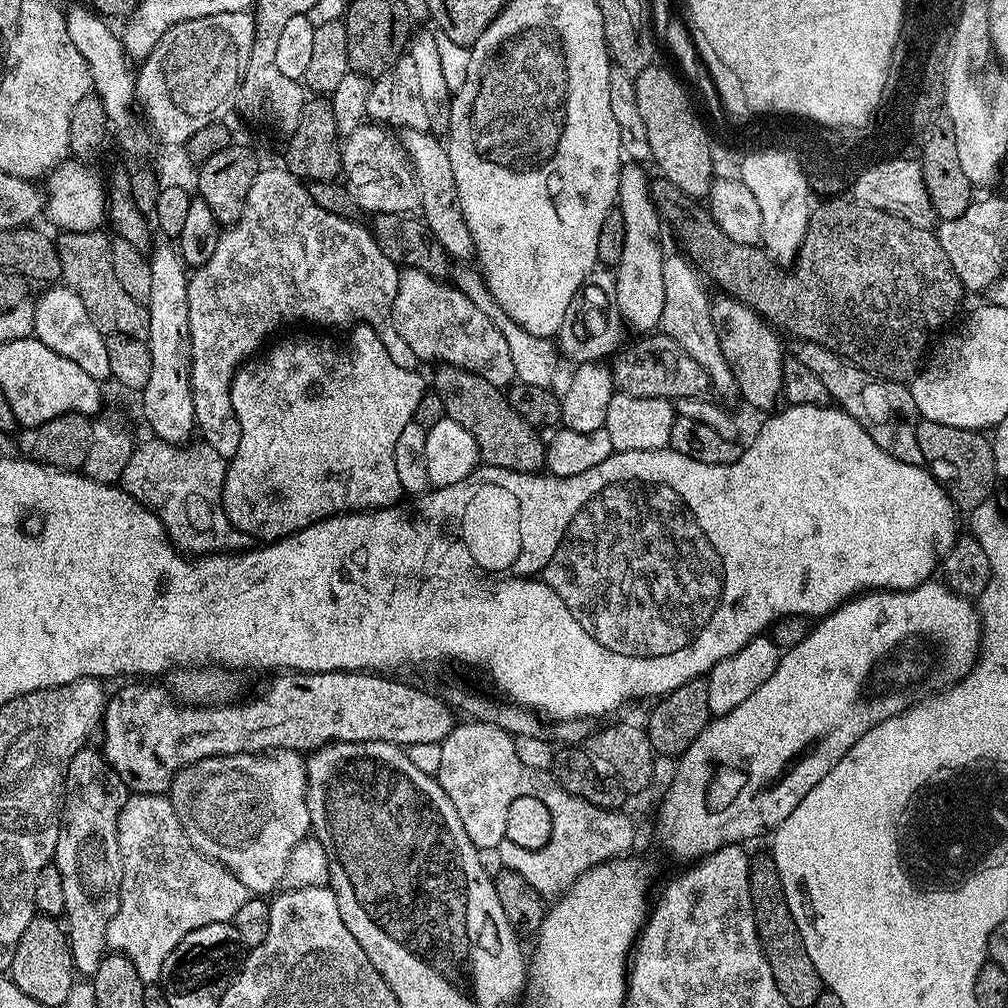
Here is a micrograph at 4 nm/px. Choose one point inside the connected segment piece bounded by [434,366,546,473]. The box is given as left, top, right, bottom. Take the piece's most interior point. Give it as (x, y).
(505, 440)

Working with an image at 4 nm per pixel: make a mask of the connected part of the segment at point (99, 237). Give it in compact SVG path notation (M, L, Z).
M61 231L55 237L60 263L60 280L78 298L82 298L82 306L86 306L86 314L90 314L90 322L98 326L105 337L125 336L135 340L147 341L150 334L150 314L141 301L130 298L126 290L118 283L112 265L112 240L103 236L103 231L66 232Z

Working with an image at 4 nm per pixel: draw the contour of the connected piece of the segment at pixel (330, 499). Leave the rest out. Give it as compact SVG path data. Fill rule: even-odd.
M355 323L347 329L345 340L323 340L320 336L296 336L293 340L284 340L276 344L268 353L257 355L240 365L236 377L228 387L230 402L234 414L242 430L242 442L238 442L238 450L228 460L226 478L222 486L222 502L226 510L226 518L238 530L260 542L281 540L283 536L293 536L298 530L310 526L319 520L338 516L341 512L367 512L377 508L390 508L401 503L405 495L402 482L398 482L398 469L394 466L394 446L398 446L398 437L406 425L416 418L418 404L426 393L424 380L411 367L403 368L390 358L386 346L382 346L382 338L368 324Z

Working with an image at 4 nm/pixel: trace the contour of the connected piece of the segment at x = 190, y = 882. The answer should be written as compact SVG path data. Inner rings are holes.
M142 792L132 794L123 801L118 818L118 850L122 854L122 886L118 914L106 930L108 948L113 953L130 958L138 978L145 986L152 986L160 979L160 971L170 958L170 950L198 926L210 926L214 922L235 921L238 910L250 899L250 893L229 868L223 868L216 860L202 853L190 842L171 799L164 794Z

